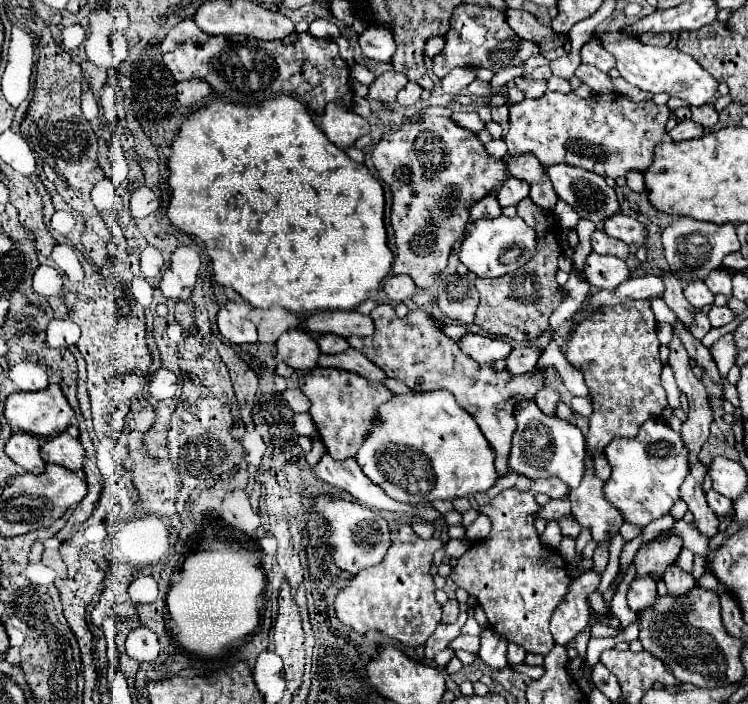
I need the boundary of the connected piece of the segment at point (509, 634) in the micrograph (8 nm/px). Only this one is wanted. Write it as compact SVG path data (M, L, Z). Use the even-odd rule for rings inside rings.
M518 487L502 491L488 505L480 507L478 511L490 517L492 531L454 563L452 581L478 599L494 631L510 643L524 647L528 653L546 655L554 647L548 631L550 617L564 601L572 579L558 567L558 553L540 545L534 529L534 513L538 509L540 505L534 501L534 495Z

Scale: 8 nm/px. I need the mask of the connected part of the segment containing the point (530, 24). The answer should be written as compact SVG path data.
M508 9L508 25L520 37L526 37L528 41L534 41L538 45L546 45L546 43L562 45L566 41L566 35L556 33L550 27L542 25L532 13L528 13L524 9Z

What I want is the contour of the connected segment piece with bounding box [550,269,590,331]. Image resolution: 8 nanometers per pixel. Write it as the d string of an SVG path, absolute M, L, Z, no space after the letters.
M574 269L570 271L570 279L568 283L564 285L566 289L566 295L564 295L564 301L562 305L552 313L550 317L550 331L556 331L566 319L570 319L582 305L584 301L588 301L588 295L590 295L590 285L586 281L580 281L574 273Z

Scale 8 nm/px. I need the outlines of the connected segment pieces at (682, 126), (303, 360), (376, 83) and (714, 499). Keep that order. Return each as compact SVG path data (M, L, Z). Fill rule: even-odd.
M678 121L674 129L668 131L668 135L674 141L684 141L684 139L694 139L694 137L702 137L704 135L704 127L696 125L694 121Z
M292 329L282 333L276 341L276 349L280 359L298 371L306 373L318 365L318 357L320 357L318 343L302 329Z
M388 71L380 77L376 77L372 81L372 85L368 87L368 97L374 101L382 101L382 103L392 103L396 101L398 91L408 83L408 79L400 73L400 71Z
M710 489L708 493L706 493L706 499L708 499L708 505L710 505L710 509L718 515L718 517L724 517L724 515L728 515L728 511L732 509L732 501L728 499L728 497L724 497L724 495L720 495L720 493L716 493L714 489Z

